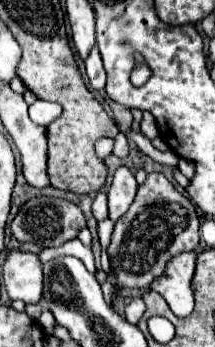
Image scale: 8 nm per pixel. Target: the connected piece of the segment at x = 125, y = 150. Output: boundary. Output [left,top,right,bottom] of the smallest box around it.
[113,132,129,158]

